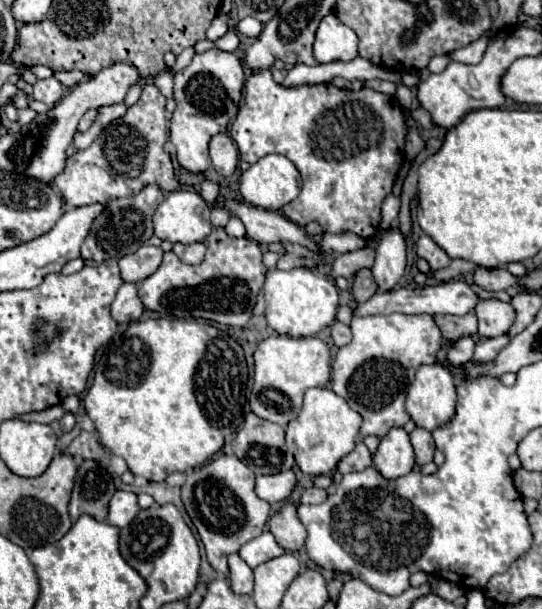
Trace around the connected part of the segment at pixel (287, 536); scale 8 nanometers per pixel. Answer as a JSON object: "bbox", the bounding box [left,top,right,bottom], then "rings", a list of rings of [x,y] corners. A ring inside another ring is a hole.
{"bbox":[268,504,306,552],"rings":[[[284,504],[268,522],[270,532],[274,534],[276,542],[286,550],[286,552],[296,552],[304,546],[306,540],[306,528],[300,524],[296,516],[296,506]]]}

